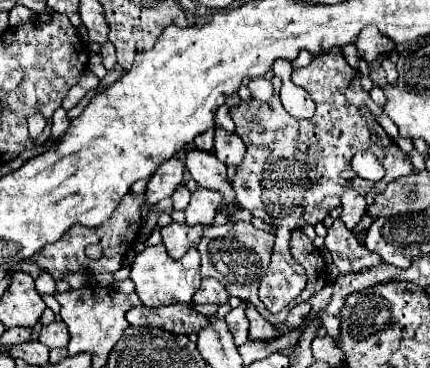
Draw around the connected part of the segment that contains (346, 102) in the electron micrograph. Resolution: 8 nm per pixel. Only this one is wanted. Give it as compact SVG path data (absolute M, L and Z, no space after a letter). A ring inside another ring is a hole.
M341 49L315 57L309 67L295 69L291 79L311 93L311 99L317 105L311 119L295 119L283 109L279 101L279 77L273 77L275 93L271 101L263 103L249 99L233 107L237 135L247 145L245 159L237 165L237 173L233 177L237 203L241 209L251 211L253 217L275 227L271 263L259 285L259 299L271 313L279 313L305 289L305 269L301 269L301 265L297 265L289 255L291 233L305 225L317 225L331 209L339 207L339 191L353 187L355 181L355 171L351 169L353 155L373 147L373 155L379 161L385 161L385 183L413 171L409 155L393 143L383 127L375 119L367 121L359 115L359 107L367 107L373 117L383 109L361 89L359 71L345 61ZM373 133L379 137L377 141L371 141Z

